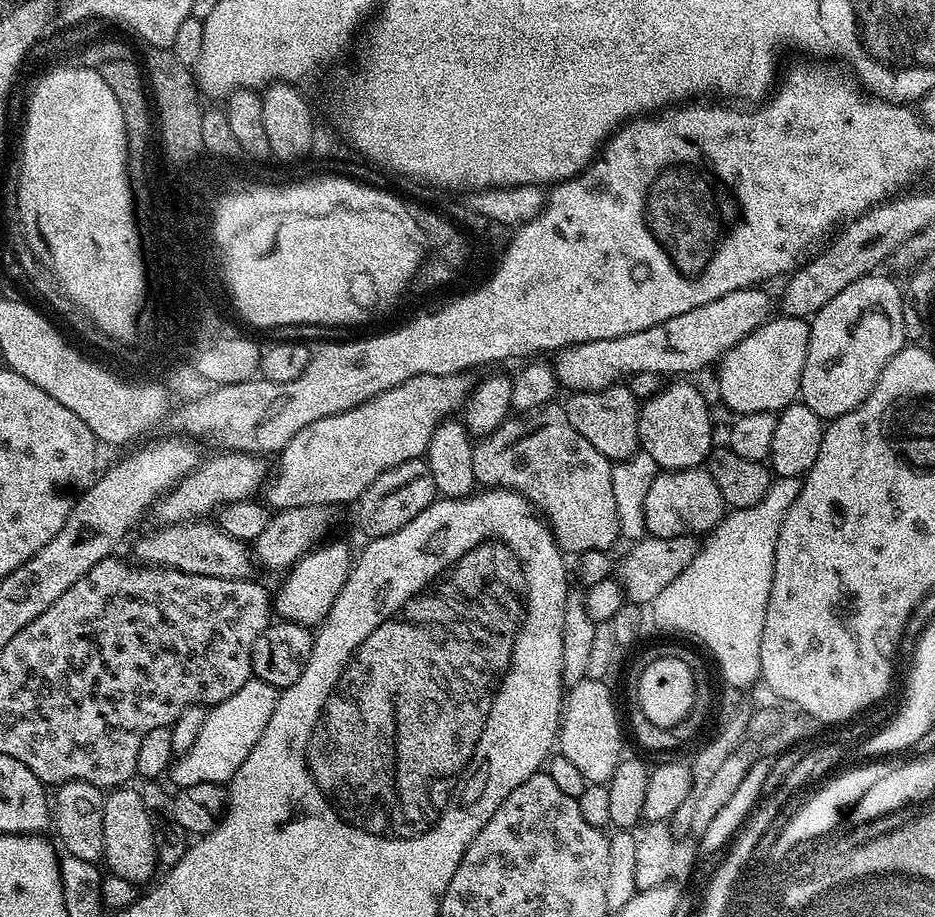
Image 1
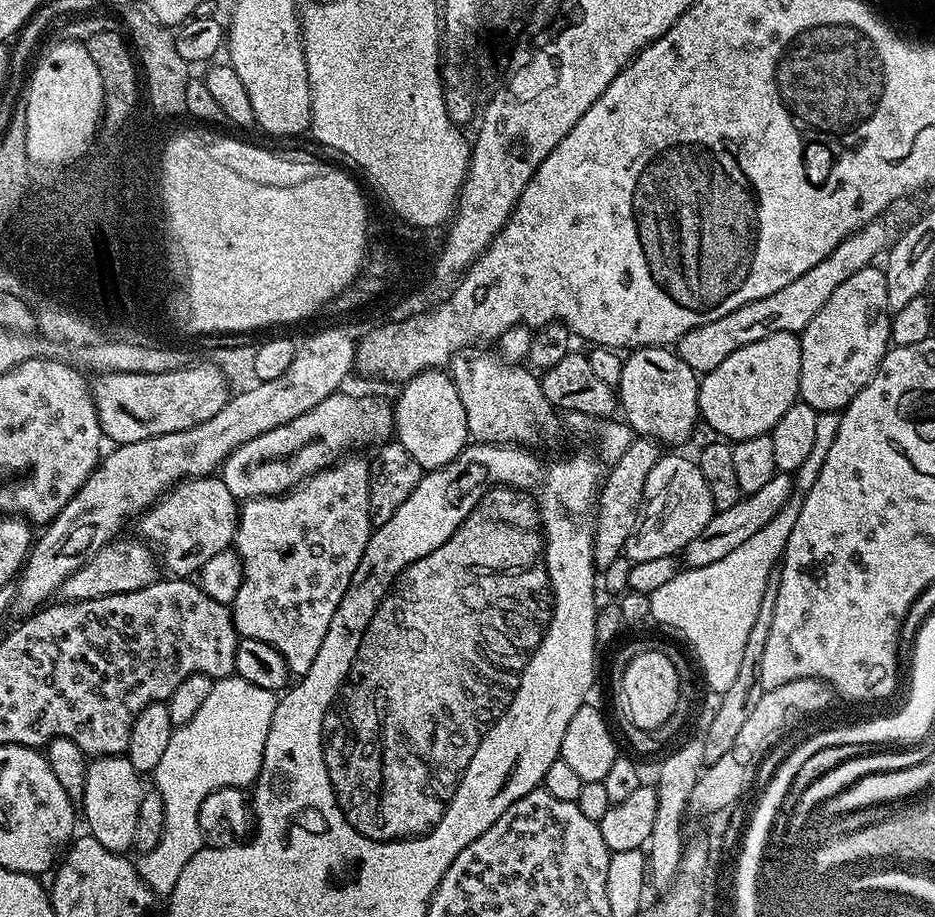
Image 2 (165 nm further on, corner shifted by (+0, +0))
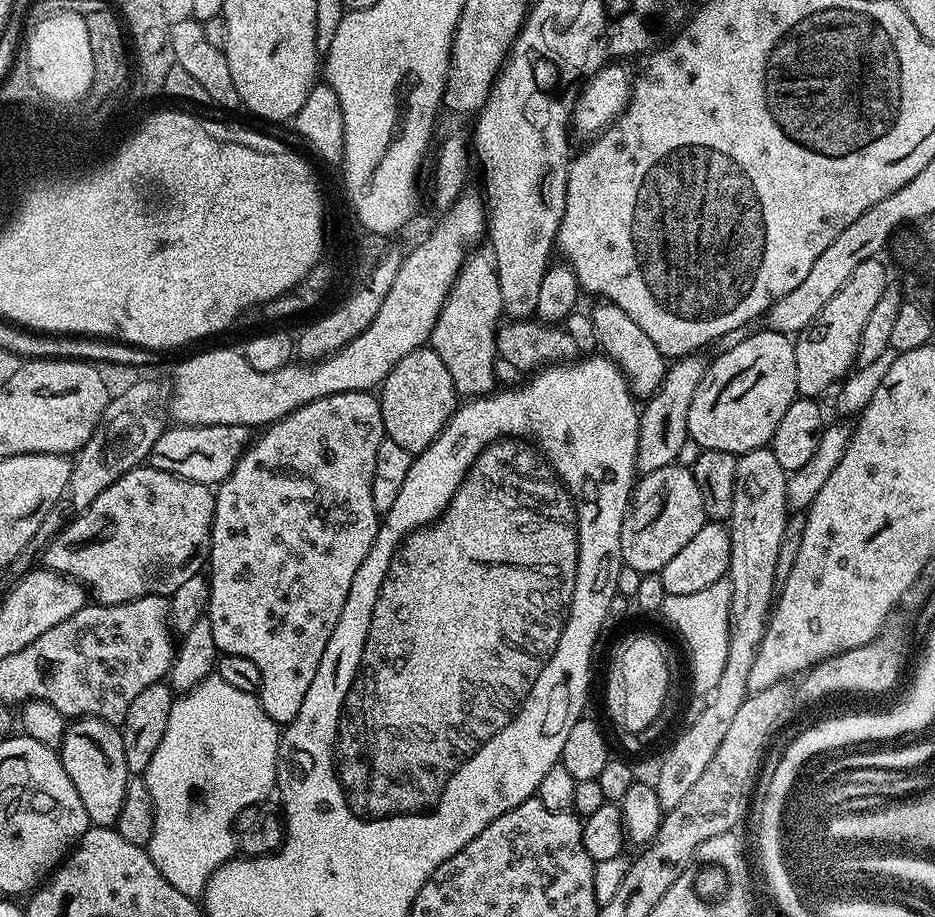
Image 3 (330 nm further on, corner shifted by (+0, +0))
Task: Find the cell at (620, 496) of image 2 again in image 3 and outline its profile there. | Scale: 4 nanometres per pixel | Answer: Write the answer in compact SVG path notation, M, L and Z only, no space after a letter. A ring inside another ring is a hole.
M700 354L681 356L667 365L664 380L653 396L647 397L640 408L640 425L638 426L638 450L636 451L636 470L643 474L662 470L662 466L677 463L679 450L689 438L688 419L690 402L702 382L706 371L706 360Z

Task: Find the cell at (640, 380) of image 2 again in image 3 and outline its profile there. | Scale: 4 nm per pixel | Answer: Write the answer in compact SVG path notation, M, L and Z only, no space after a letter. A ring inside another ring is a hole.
M596 298L591 302L593 304L592 308L590 307L590 315L594 322L599 351L617 364L627 378L633 396L637 398L653 396L664 380L665 356L658 350L658 346L654 346L654 342L650 342L650 338L646 338L646 334L632 321L630 314L626 314L626 310L614 306L614 302L609 300Z

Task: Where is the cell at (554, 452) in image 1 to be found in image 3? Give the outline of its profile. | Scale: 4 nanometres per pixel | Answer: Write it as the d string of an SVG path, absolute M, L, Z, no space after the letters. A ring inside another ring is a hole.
M487 255L472 256L465 259L460 267L458 278L438 314L438 322L434 322L430 346L442 358L446 370L450 370L450 378L454 382L457 393L464 398L486 396L493 391L492 359L497 359L496 334L502 324L504 307L502 306L502 290L498 286L498 274L495 263Z

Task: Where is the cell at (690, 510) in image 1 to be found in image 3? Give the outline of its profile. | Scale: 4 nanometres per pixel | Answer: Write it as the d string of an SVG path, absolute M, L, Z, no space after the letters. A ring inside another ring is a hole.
M678 463L662 466L662 470L643 473L635 485L628 515L622 522L620 535L620 559L626 567L633 567L641 574L659 574L702 530L706 522L702 494L698 491L698 482L694 482L691 467Z

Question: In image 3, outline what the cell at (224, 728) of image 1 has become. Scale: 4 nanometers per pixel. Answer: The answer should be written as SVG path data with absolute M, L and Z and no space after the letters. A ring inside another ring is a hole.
M215 674L173 699L166 734L162 734L162 742L142 775L154 802L154 834L146 851L174 890L193 898L203 897L214 870L237 855L236 817L242 810L264 802L260 800L271 792L273 795L276 788L281 731L281 725L274 723L260 705L257 693L237 690Z

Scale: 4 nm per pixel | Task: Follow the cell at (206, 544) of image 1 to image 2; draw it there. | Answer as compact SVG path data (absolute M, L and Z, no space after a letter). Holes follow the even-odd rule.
M124 539L111 540L109 544L99 548L85 564L78 566L78 570L74 570L74 574L70 574L66 582L62 582L58 591L59 595L68 602L102 598L110 594L126 594L134 590L142 590L161 579L162 572L158 567L158 560L153 549L143 539Z

